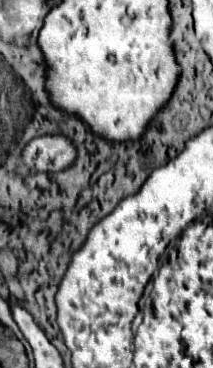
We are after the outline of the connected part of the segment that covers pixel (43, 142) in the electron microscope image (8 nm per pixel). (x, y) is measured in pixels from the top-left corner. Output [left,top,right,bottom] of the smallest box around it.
[22,134,76,172]

